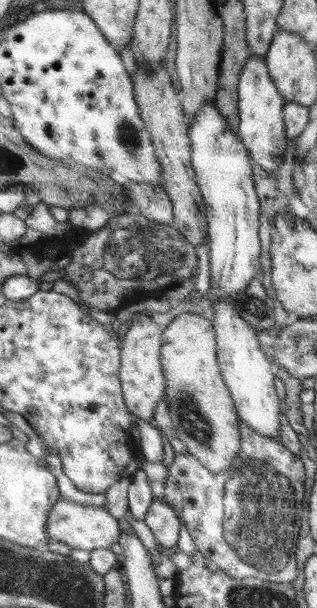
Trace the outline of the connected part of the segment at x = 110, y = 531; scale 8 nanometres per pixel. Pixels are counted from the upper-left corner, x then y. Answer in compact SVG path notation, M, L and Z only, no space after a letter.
M62 498L52 506L45 533L54 546L64 543L72 549L96 550L97 548L110 548L111 544L119 542L121 530L119 521L104 508L84 506L74 502L64 501Z

